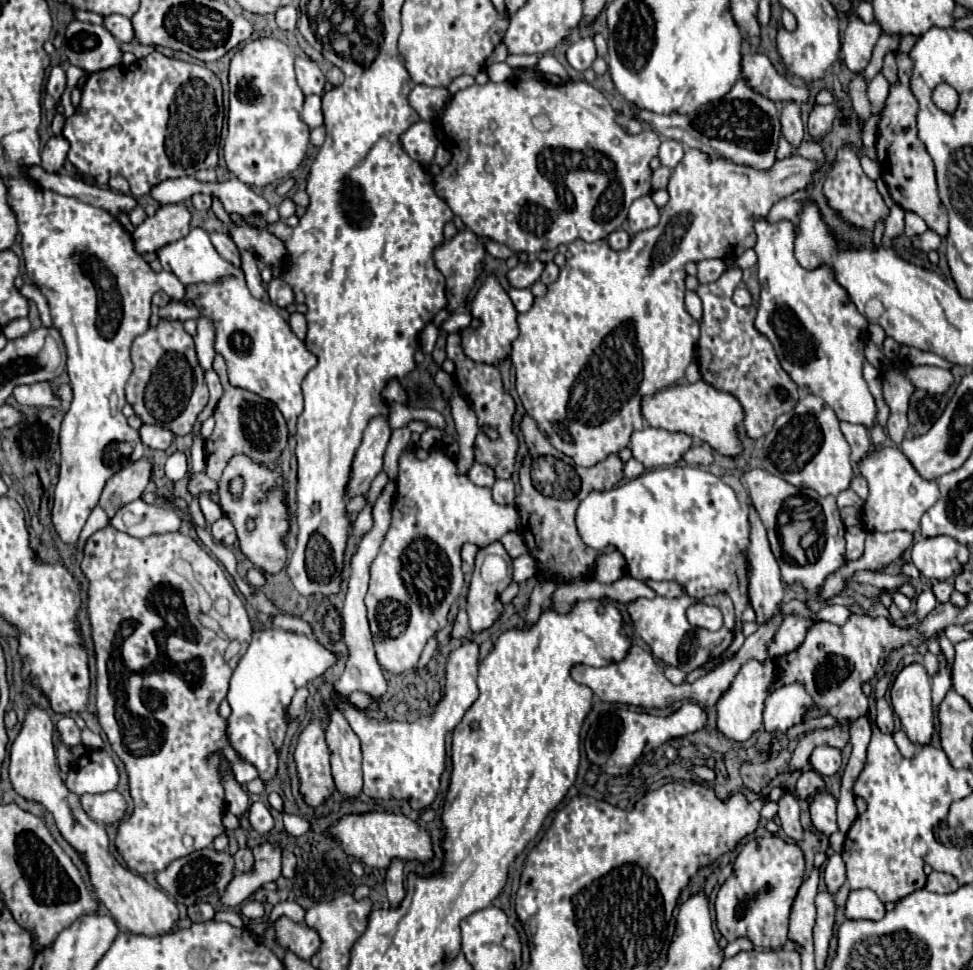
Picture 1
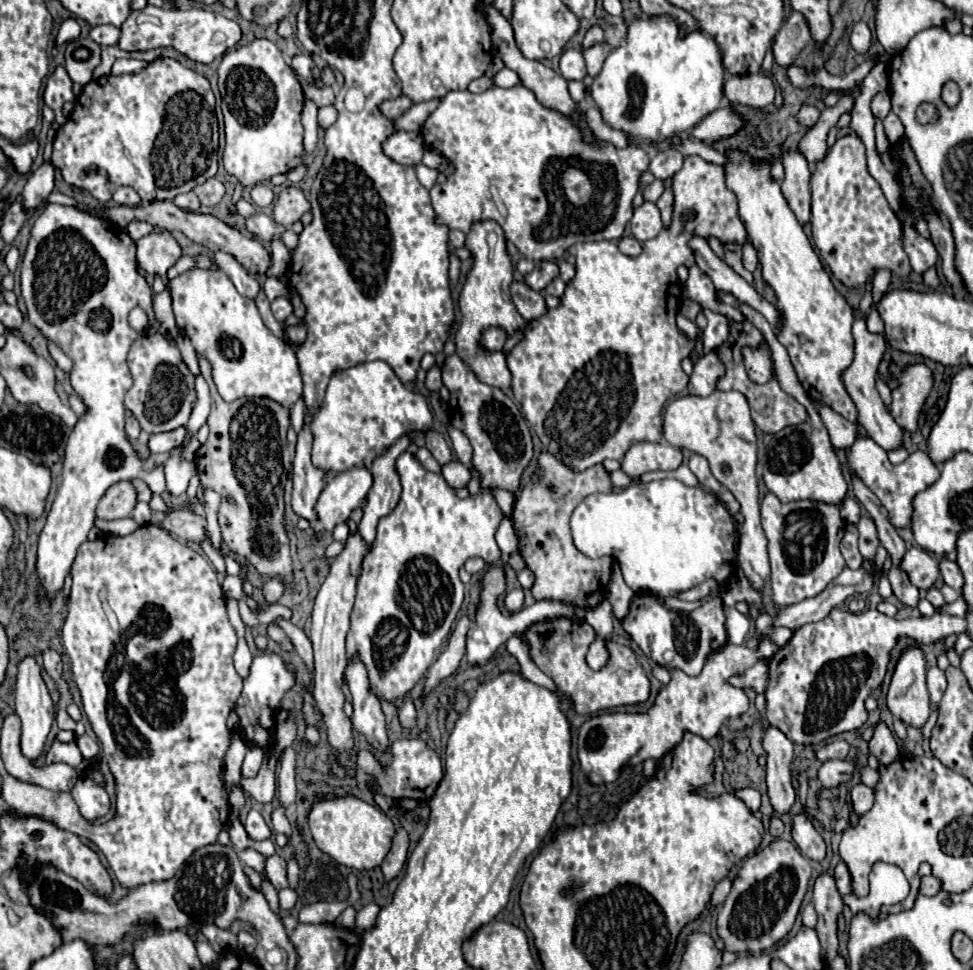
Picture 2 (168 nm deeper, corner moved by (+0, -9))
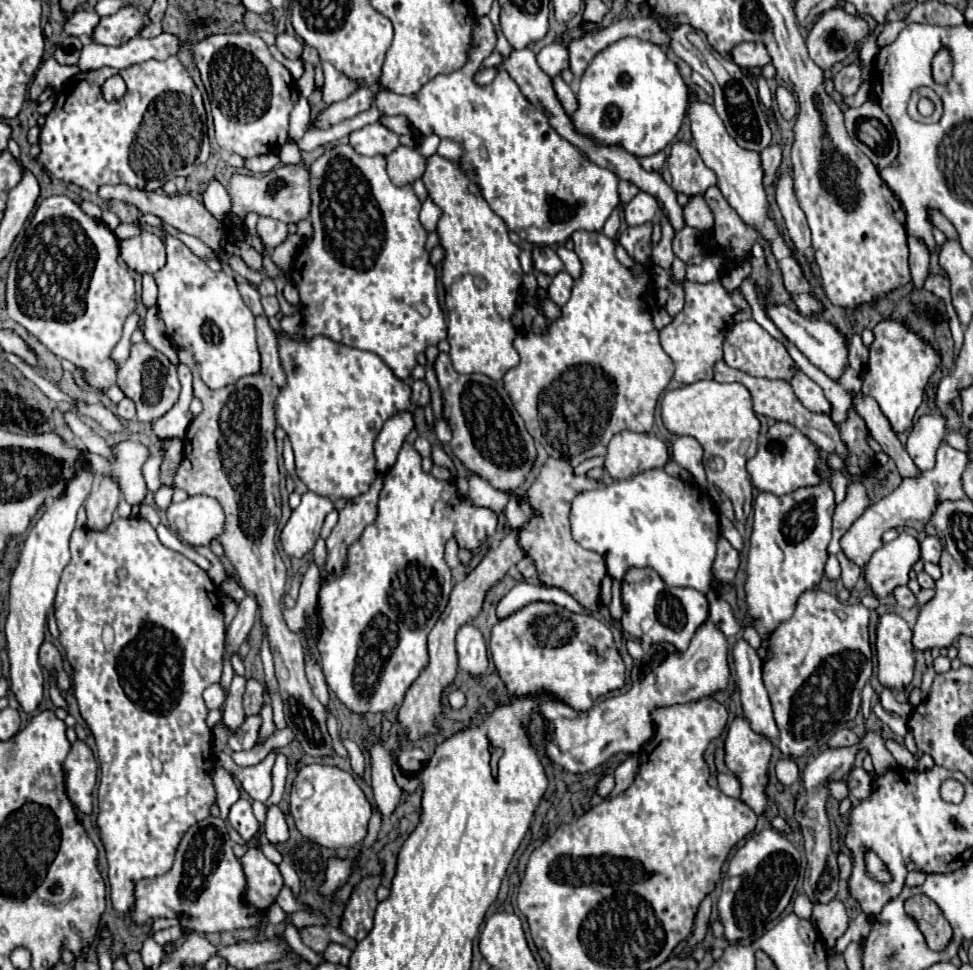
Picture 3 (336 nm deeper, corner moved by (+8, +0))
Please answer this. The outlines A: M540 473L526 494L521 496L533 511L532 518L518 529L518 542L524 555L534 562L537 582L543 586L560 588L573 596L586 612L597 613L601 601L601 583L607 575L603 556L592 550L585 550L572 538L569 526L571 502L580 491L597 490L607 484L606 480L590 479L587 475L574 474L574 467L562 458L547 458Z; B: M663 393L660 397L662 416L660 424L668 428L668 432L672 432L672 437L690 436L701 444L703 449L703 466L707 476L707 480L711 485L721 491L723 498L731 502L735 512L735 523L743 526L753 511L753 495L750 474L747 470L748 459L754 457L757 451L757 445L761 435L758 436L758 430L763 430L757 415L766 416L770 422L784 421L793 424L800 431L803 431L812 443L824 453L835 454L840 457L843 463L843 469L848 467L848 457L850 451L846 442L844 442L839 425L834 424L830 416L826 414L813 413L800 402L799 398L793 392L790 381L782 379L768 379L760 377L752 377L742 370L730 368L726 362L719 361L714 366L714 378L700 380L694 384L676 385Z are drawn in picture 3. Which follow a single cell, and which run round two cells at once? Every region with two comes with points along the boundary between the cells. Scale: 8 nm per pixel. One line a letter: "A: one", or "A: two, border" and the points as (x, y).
A: one
B: two, border (712, 379), (720, 382), (739, 382), (749, 393), (752, 408), (757, 414)

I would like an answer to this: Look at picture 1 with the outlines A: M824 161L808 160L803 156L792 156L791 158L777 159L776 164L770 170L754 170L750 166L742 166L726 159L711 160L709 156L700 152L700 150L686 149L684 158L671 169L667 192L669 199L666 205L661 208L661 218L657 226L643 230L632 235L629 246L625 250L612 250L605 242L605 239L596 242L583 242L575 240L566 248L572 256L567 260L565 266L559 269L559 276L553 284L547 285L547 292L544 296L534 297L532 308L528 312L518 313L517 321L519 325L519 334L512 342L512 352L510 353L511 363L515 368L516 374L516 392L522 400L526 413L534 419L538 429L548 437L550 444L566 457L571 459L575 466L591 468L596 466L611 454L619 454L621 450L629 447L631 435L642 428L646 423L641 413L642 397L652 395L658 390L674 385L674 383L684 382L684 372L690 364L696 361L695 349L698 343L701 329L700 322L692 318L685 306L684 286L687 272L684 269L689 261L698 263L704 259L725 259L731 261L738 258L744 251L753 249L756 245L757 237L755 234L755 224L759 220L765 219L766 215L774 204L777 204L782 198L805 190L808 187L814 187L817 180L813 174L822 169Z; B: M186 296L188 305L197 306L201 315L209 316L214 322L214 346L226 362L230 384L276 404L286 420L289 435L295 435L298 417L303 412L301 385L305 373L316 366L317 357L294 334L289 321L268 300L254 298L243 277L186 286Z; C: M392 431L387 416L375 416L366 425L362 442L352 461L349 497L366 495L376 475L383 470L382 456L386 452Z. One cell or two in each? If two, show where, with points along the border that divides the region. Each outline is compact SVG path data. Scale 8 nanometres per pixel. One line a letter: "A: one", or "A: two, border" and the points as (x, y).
A: one
B: one
C: one

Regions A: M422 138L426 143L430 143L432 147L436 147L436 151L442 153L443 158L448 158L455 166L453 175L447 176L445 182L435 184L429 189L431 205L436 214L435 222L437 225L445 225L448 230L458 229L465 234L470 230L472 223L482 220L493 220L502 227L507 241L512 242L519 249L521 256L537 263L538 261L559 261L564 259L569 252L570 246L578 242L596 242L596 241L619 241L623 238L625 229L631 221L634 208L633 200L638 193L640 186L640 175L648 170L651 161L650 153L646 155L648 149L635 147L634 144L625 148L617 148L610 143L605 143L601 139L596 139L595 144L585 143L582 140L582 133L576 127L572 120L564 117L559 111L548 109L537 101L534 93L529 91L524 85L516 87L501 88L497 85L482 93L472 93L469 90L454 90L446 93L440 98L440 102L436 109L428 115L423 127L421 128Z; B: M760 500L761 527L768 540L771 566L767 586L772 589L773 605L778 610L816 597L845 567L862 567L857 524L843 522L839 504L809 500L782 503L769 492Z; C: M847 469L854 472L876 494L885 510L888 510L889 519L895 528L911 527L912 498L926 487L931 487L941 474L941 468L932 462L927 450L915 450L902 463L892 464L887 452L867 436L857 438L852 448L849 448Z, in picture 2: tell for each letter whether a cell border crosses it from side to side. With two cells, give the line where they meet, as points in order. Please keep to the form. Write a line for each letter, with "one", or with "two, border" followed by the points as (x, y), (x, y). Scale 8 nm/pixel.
A: one
B: two, border (845, 524), (838, 547), (846, 566)
C: one

